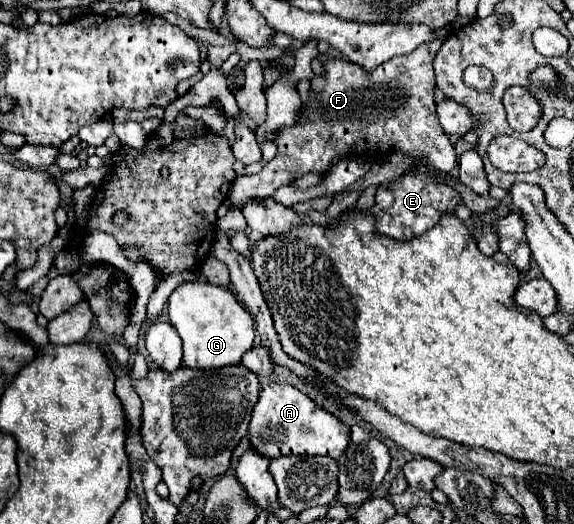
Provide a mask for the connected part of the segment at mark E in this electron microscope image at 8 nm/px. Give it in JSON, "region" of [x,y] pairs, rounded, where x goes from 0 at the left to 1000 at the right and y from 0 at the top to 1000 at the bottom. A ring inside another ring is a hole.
{"region":[[[704,336],[690,344],[679,359],[655,363],[655,389],[648,393],[648,408],[659,420],[659,443],[690,458],[714,458],[742,439],[749,439],[770,405],[791,405],[791,397],[805,389],[805,374],[794,359],[756,351],[739,336]]]}

